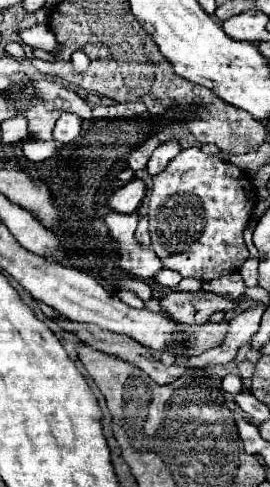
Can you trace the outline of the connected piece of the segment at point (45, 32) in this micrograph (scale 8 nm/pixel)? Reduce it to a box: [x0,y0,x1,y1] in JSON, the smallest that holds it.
[19,25,59,51]

